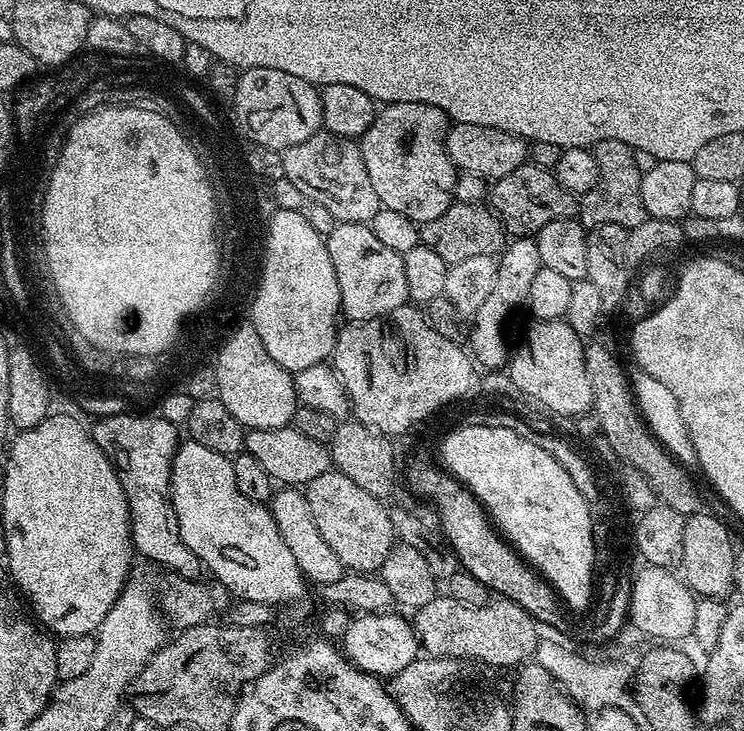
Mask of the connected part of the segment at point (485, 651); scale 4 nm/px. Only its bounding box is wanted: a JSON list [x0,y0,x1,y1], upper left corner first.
[411,594,538,670]

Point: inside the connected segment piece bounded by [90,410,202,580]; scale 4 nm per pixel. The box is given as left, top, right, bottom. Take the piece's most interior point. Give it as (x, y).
(142, 448)

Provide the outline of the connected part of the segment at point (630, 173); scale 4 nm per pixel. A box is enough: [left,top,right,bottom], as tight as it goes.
[578,140,649,230]

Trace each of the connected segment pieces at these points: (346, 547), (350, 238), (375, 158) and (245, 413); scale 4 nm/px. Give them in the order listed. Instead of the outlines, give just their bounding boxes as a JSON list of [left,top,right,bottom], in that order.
[[306,470,396,574],[326,223,409,321],[358,102,458,226],[215,332,298,430]]

